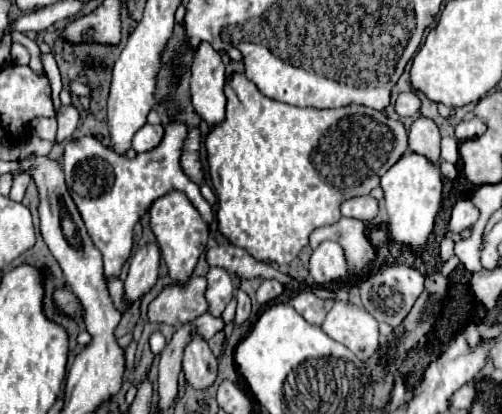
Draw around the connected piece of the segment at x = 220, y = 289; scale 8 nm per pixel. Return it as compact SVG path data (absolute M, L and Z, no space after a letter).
M211 268L207 274L207 302L211 314L223 314L233 296L233 280L225 268Z

